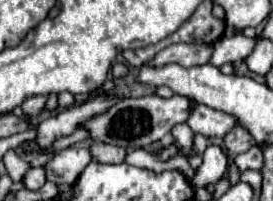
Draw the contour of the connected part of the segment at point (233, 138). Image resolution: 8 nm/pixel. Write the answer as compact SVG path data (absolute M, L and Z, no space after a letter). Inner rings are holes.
M237 125L237 129L233 129L233 131L229 131L229 133L225 135L225 147L227 147L227 151L229 151L231 155L245 153L245 151L251 149L253 145L255 145L255 139L253 139L251 133L249 133L245 127L241 127L241 125Z

